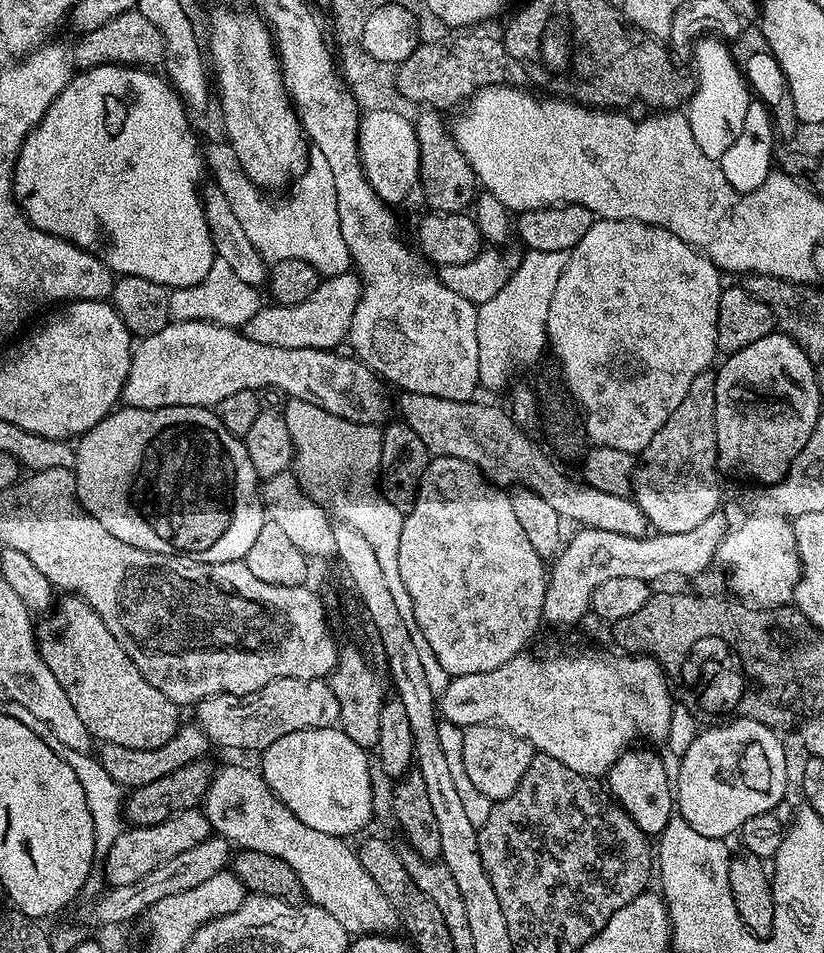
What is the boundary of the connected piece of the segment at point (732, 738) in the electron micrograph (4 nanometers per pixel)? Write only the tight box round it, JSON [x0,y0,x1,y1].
[674,718,788,840]

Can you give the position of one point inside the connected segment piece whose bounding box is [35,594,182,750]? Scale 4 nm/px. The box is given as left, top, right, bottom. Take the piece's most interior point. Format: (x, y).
(117, 706)

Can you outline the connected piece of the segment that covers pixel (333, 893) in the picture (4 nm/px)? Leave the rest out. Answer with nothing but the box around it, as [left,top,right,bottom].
[202,764,400,937]

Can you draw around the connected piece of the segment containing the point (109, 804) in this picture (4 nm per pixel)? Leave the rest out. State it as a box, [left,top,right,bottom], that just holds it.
[6,703,126,857]

